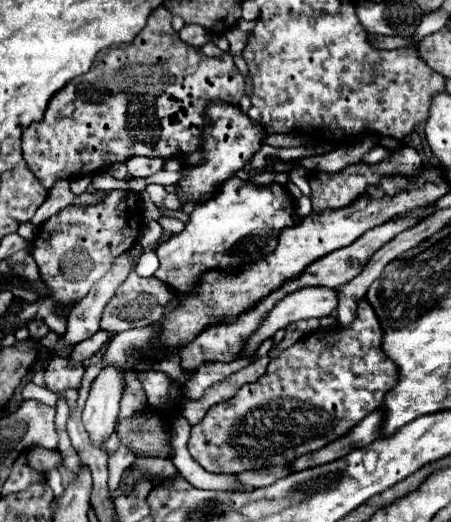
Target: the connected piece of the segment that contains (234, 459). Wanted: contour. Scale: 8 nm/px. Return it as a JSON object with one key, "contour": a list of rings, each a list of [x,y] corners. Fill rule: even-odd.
{"contour":[[[367,298],[357,304],[351,326],[337,324],[331,330],[317,330],[303,336],[291,348],[281,350],[267,366],[267,372],[253,384],[245,384],[233,398],[215,404],[201,424],[191,428],[189,452],[207,472],[239,474],[245,470],[259,470],[267,466],[285,466],[297,456],[315,452],[325,444],[345,436],[369,412],[381,408],[385,394],[397,384],[397,364],[381,350],[383,328]]]}

